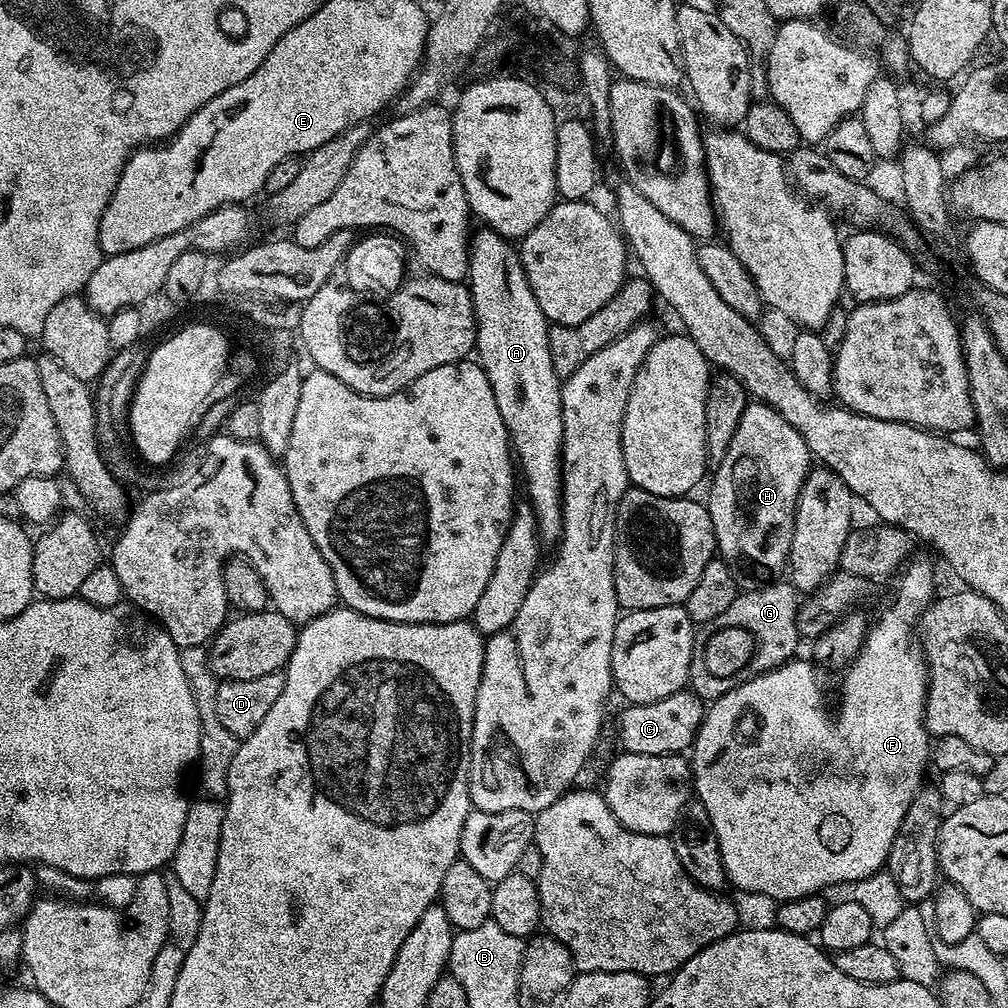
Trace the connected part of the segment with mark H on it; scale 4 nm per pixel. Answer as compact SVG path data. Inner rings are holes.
M749 403L748 409L730 438L730 446L720 464L715 465L712 476L712 489L708 492L706 507L714 522L716 551L719 559L732 567L737 577L752 580L748 582L768 582L780 571L785 571L790 542L794 534L794 514L800 488L810 471L810 453L802 434L782 418L769 404Z

